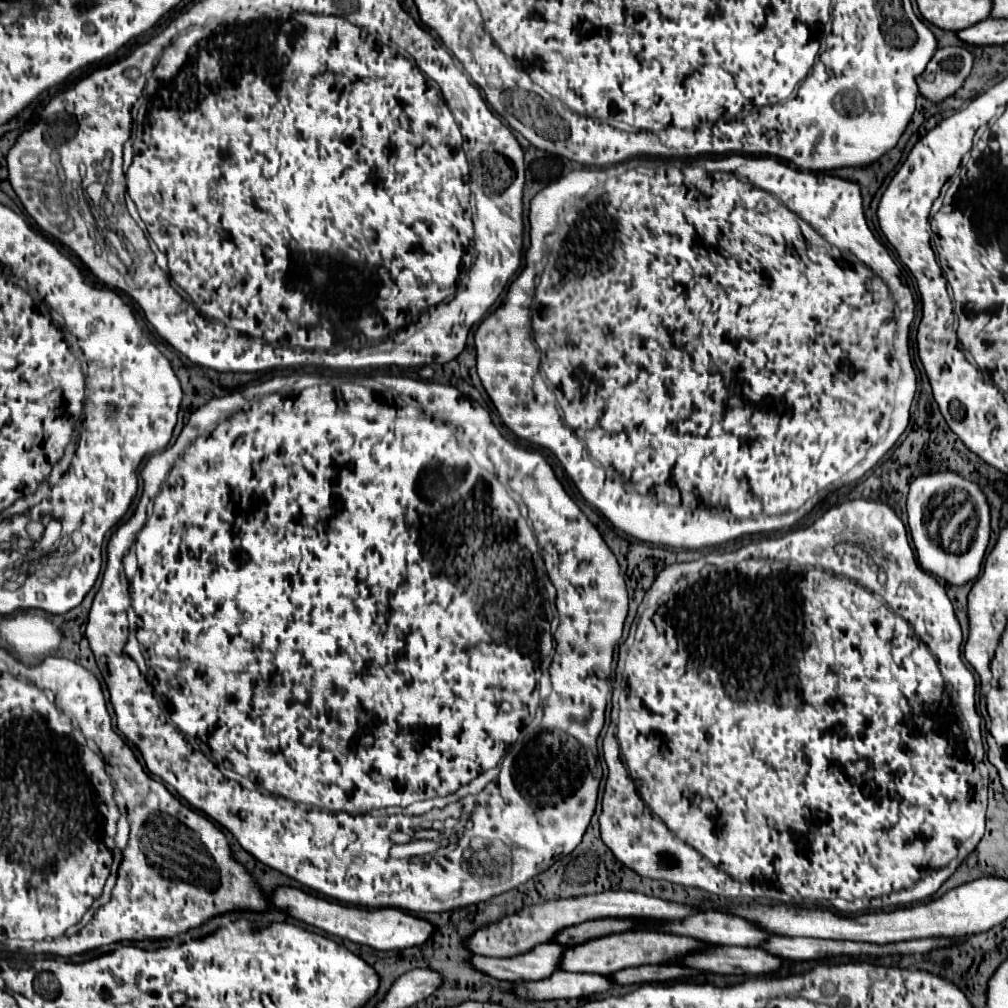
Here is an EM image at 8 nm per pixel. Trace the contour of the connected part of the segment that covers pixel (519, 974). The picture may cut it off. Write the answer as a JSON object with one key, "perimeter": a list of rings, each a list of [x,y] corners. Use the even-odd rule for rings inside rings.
{"perimeter":[[[552,941],[510,959],[474,955],[472,965],[498,981],[540,981],[560,969],[558,959],[562,957],[562,951],[566,951],[566,945]]]}

